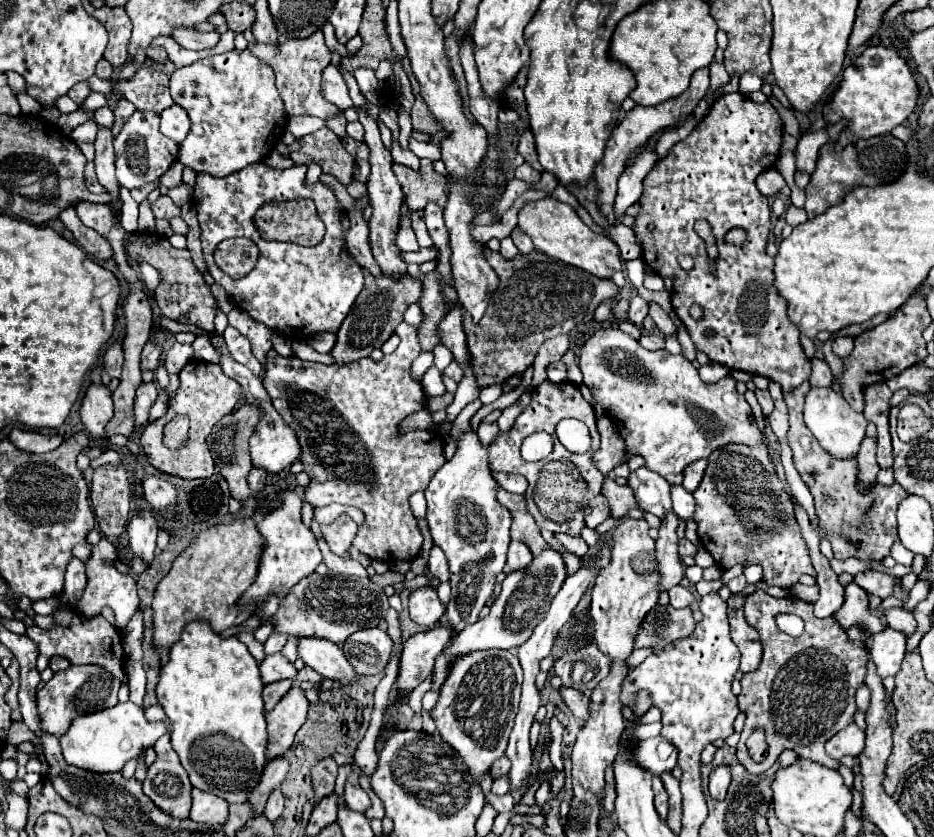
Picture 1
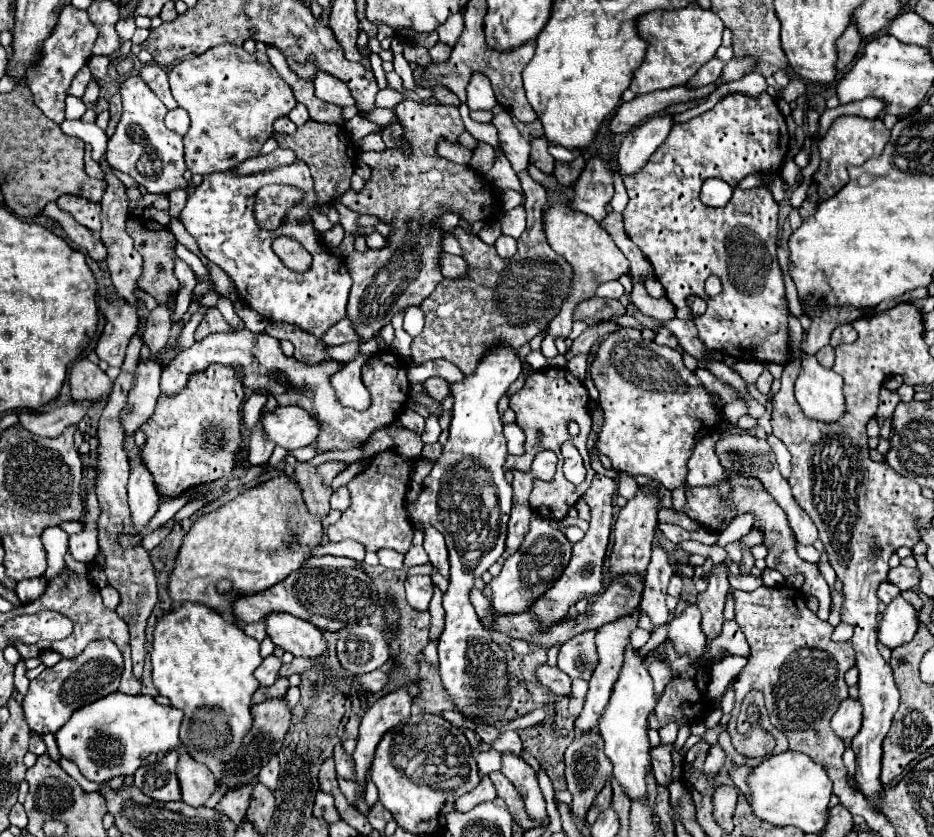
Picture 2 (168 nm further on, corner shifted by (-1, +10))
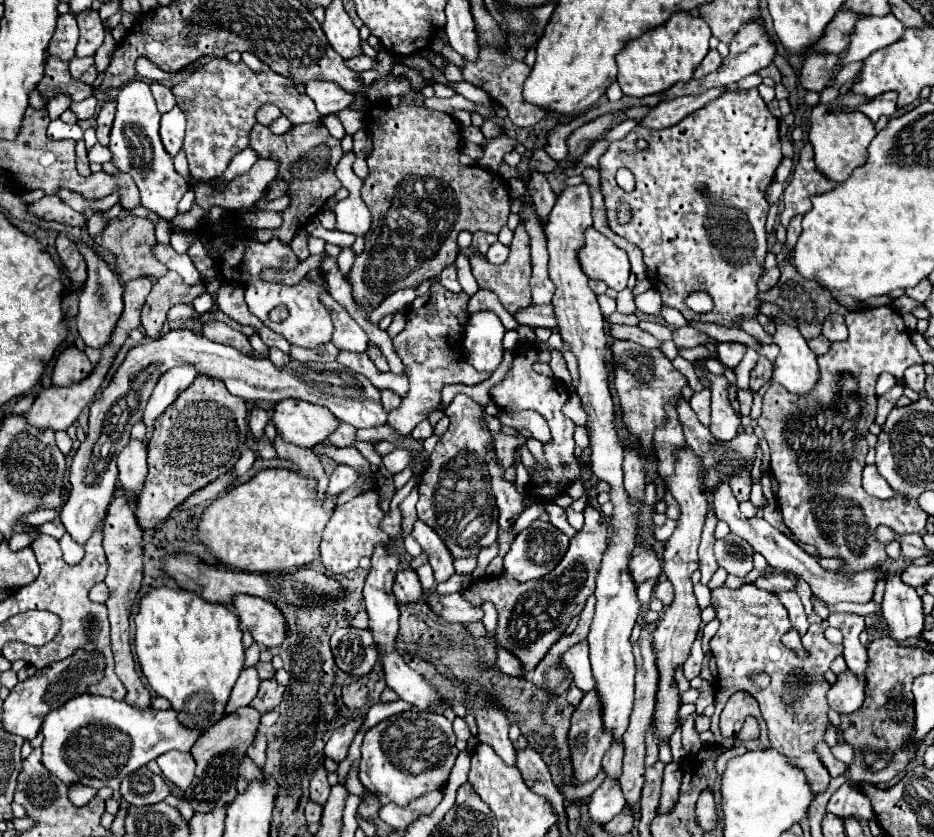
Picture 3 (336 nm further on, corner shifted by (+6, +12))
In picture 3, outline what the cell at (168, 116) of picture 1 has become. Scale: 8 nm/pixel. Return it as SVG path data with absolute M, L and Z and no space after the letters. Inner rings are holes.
M172 108L170 112L162 114L160 138L164 142L164 148L168 148L168 152L172 156L176 156L178 150L182 148L184 130L186 130L186 116L184 116L184 112L180 108Z

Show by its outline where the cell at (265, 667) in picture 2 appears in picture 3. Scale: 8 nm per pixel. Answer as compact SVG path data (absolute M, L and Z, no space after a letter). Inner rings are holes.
M256 666L246 668L232 688L232 702L228 702L228 714L240 706L248 706L250 700L256 696L258 686L260 686L260 678Z

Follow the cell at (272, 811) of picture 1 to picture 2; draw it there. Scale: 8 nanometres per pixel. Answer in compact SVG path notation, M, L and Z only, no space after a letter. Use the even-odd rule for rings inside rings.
M277 756L269 758L269 762L263 766L263 770L259 772L257 776L259 782L263 782L269 790L275 790L277 788L277 780L279 780L279 760Z

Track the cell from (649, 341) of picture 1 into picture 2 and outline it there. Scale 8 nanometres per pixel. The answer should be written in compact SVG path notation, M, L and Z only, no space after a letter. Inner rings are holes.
M659 328L659 330L657 330L655 342L657 342L657 344L671 346L671 348L679 348L679 342L675 342L675 336L673 336L671 330L667 330L667 328Z

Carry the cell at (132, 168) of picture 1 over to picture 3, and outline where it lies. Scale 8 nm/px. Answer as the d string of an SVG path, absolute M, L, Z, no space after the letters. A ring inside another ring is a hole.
M130 80L118 92L118 108L114 126L110 130L110 152L112 164L120 172L128 172L136 182L142 198L142 206L156 212L158 216L172 220L178 214L178 202L182 200L188 182L174 170L174 158L166 152L158 128L160 128L160 112L156 108L150 86L144 80Z

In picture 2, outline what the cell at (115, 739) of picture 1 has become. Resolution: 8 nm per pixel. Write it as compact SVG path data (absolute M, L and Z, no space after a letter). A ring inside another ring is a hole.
M113 692L87 704L55 732L59 754L73 764L79 772L97 784L103 784L117 776L131 776L149 754L167 754L181 746L179 724L183 712L173 706L159 706L151 696L137 694L127 696Z

